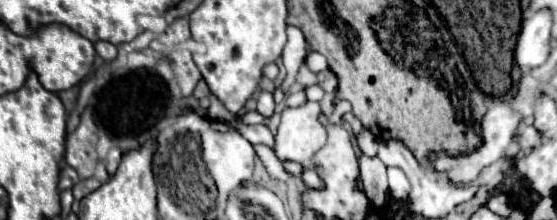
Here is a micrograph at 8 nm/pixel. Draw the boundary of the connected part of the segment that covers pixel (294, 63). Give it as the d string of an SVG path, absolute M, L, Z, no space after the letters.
M289 27L287 29L287 45L283 49L283 65L287 69L287 79L275 91L275 103L279 103L285 97L287 89L295 83L295 75L297 75L299 67L303 65L305 57L307 57L307 43L305 43L303 33L297 27Z

